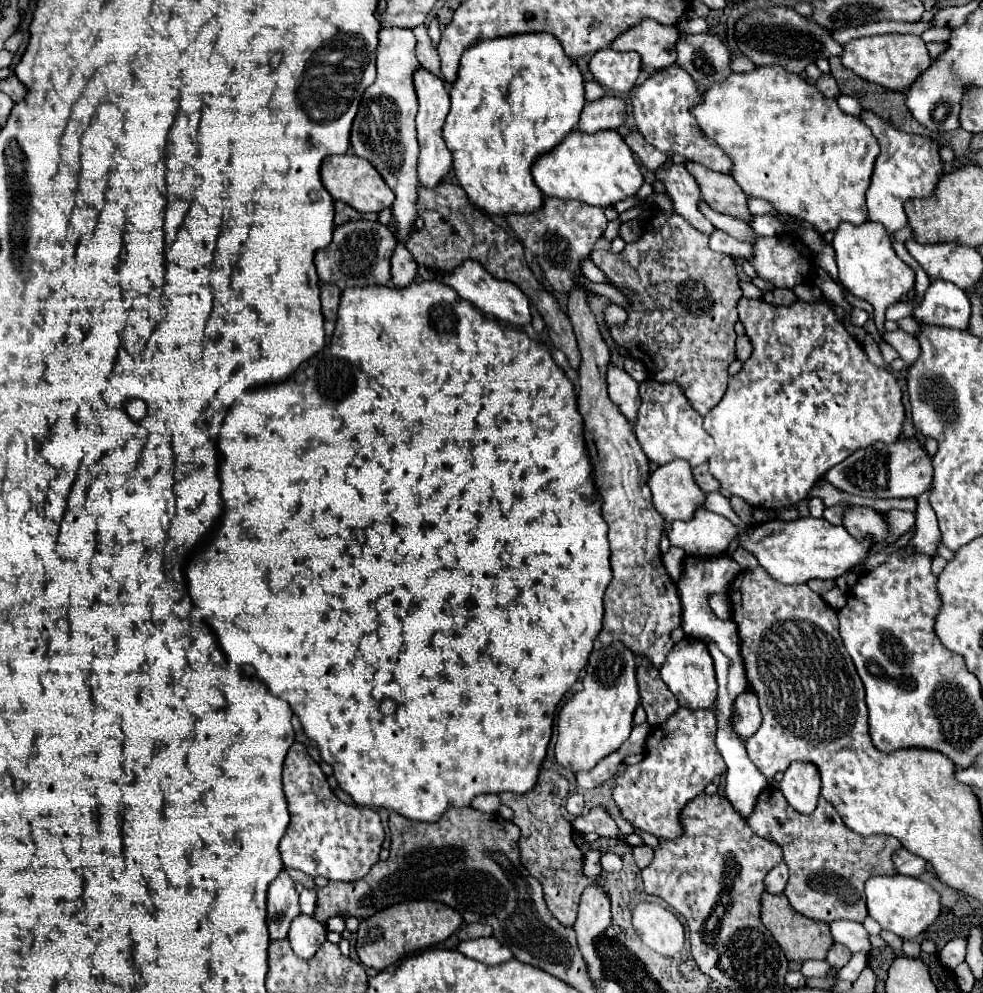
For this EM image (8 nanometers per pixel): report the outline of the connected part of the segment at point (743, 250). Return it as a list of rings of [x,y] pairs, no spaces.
[[[714,229],[710,235],[710,249],[720,251],[720,253],[728,253],[728,255],[740,253],[740,257],[750,259],[750,245],[748,243],[742,243],[742,241],[734,239],[728,233],[718,231],[718,229]]]

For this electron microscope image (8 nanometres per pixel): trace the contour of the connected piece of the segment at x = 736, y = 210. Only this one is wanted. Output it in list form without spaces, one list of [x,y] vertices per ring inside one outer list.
[[[694,161],[684,163],[686,171],[696,179],[702,199],[718,213],[726,215],[736,215],[736,217],[746,217],[746,221],[752,219],[752,215],[746,209],[746,195],[738,185],[732,181],[730,175],[710,171]]]

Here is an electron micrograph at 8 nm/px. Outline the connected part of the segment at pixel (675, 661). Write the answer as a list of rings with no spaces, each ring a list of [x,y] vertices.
[[[684,637],[680,643],[674,645],[674,649],[666,655],[664,665],[660,667],[660,677],[668,685],[668,689],[676,695],[678,703],[688,709],[708,709],[716,703],[718,685],[716,685],[716,673],[712,657],[706,649],[706,643]]]

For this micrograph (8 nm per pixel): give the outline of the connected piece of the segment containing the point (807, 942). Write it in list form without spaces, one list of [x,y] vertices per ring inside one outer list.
[[[764,893],[762,895],[762,923],[772,933],[772,937],[778,941],[778,945],[786,953],[788,961],[826,959],[826,953],[834,945],[834,939],[830,935],[828,925],[826,923],[818,923],[818,921],[810,921],[810,919],[798,915],[790,907],[790,903],[788,903],[788,899],[784,895],[782,897],[774,897],[770,893]]]

